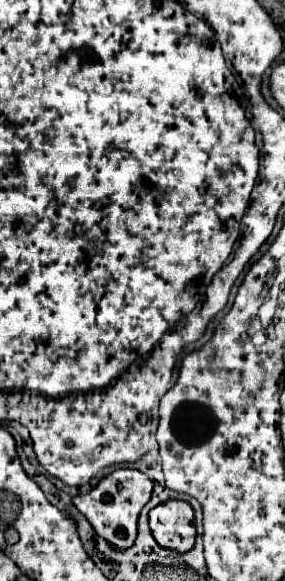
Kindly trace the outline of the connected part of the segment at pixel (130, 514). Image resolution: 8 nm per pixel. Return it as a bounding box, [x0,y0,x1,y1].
[73,469,153,549]

